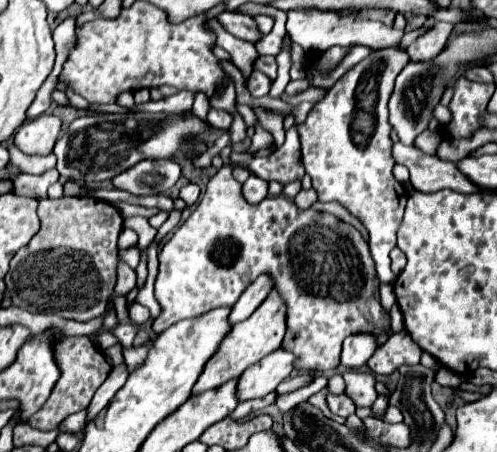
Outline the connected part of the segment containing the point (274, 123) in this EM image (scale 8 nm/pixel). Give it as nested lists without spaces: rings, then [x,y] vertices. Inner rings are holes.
[[[254,107],[254,111],[258,115],[260,125],[274,135],[276,148],[279,148],[284,143],[284,129],[282,129],[284,117],[280,117],[280,115],[266,115],[266,109],[262,109],[262,107]]]

